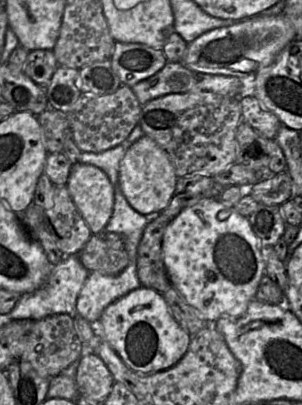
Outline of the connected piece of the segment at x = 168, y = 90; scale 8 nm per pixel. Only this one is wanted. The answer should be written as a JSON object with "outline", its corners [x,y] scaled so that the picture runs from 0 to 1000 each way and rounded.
{"outline":[[[553,153],[543,165],[523,175],[517,183],[510,183],[500,190],[490,190],[480,198],[470,198],[447,210],[434,212],[437,225],[444,227],[447,237],[454,240],[460,254],[474,262],[497,247],[507,247],[520,240],[566,232],[566,230],[616,230],[626,225],[692,225],[745,237],[762,240],[791,240],[791,237],[811,237],[831,230],[828,225],[828,202],[834,202],[834,195],[844,193],[844,180],[838,190],[785,190],[785,188],[745,188],[745,185],[725,185],[725,183],[682,183],[682,180],[662,180],[639,173],[623,170],[596,153]]]}

